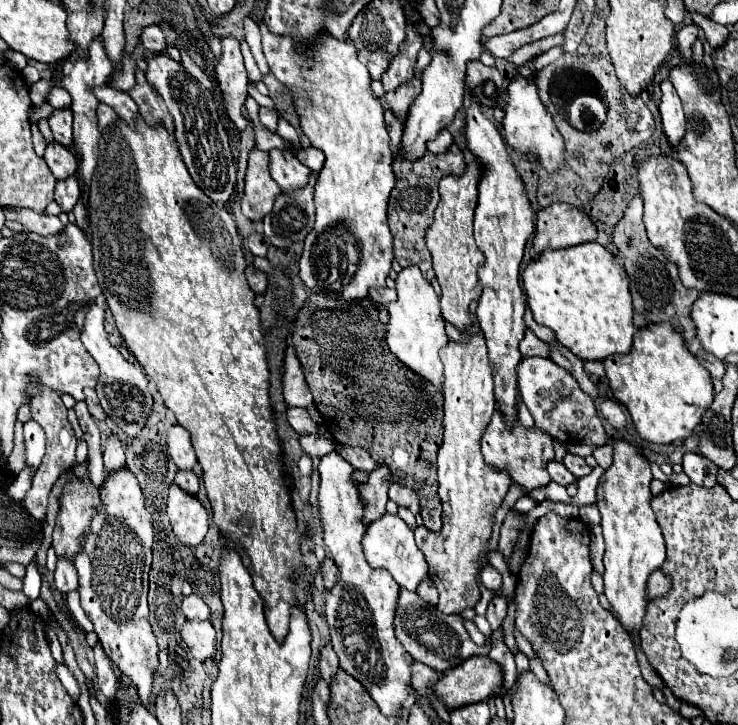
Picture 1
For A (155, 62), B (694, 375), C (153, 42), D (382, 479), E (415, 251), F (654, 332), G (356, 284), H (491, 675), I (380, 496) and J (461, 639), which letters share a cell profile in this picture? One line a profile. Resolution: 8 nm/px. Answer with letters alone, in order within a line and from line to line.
A
B F
C
D I
E
G
H
J

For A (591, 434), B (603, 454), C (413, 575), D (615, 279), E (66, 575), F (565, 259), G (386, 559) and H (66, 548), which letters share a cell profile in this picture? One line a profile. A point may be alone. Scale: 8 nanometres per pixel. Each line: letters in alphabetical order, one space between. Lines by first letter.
A
B
C G
D F
E
H

